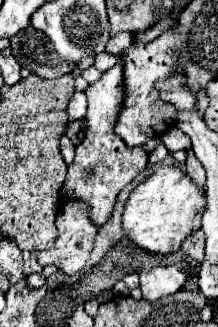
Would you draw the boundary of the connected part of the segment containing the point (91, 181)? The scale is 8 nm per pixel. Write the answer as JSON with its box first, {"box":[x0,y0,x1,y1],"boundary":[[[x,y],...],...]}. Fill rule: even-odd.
{"box":[63,59,147,227],"boundary":[[[117,59],[117,63],[105,71],[99,81],[91,83],[85,89],[85,95],[89,99],[89,109],[85,115],[85,137],[77,145],[75,161],[69,165],[63,193],[77,195],[81,201],[87,201],[91,207],[91,221],[101,227],[111,215],[117,193],[145,169],[147,151],[143,147],[127,147],[113,127],[125,99],[123,59]]]}

